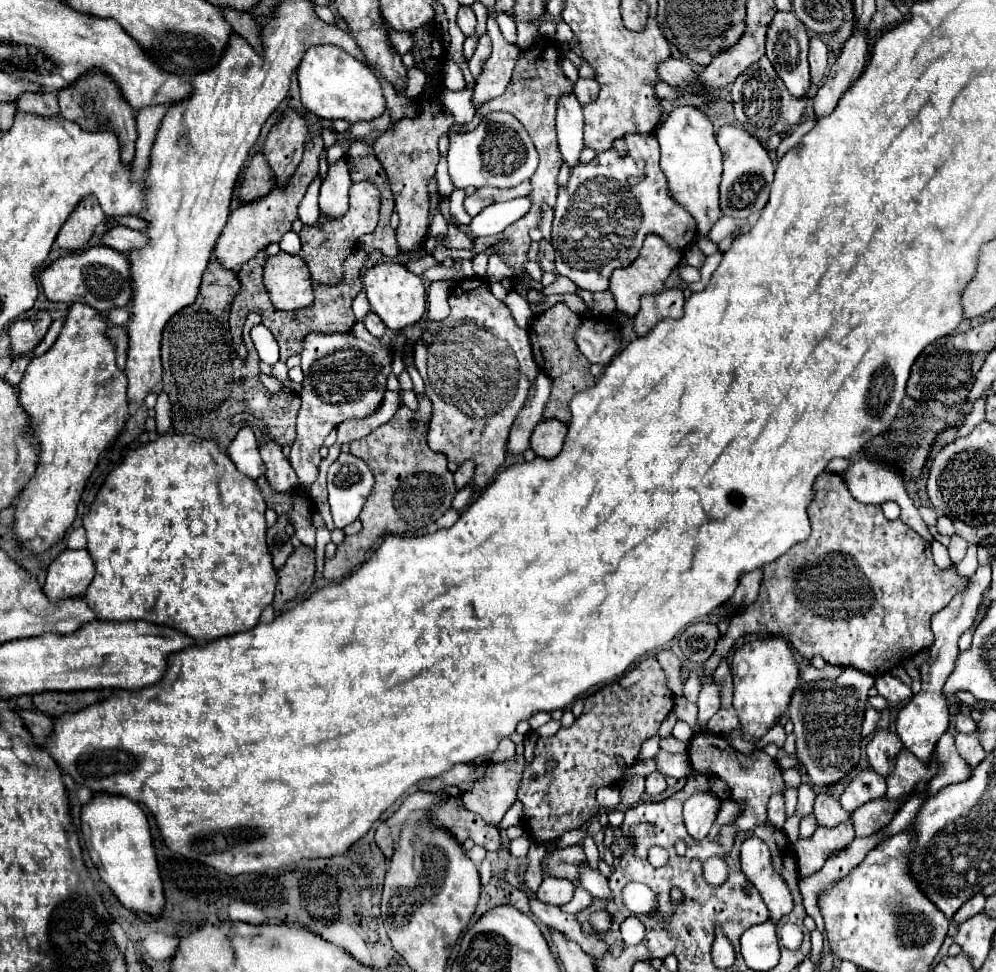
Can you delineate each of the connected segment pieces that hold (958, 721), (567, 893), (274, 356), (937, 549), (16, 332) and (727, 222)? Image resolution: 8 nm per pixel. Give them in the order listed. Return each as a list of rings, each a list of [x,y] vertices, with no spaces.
[[[962,713],[954,715],[954,725],[956,725],[956,731],[960,733],[970,733],[976,729],[976,721],[970,715],[962,715]]]
[[[546,877],[536,891],[536,897],[550,905],[564,905],[574,897],[574,883],[570,879]]]
[[[262,323],[252,329],[252,341],[264,361],[268,361],[270,365],[278,363],[278,343],[276,343],[274,335]]]
[[[934,541],[934,543],[932,543],[932,553],[934,553],[934,561],[936,561],[938,567],[950,567],[950,565],[952,565],[946,547],[944,547],[940,541]]]
[[[40,311],[34,319],[18,319],[10,325],[10,343],[12,355],[18,357],[22,353],[30,353],[46,335],[52,317],[48,311]]]
[[[722,216],[709,232],[709,239],[718,244],[726,236],[731,235],[738,226],[742,226],[743,223],[744,221],[741,219]]]

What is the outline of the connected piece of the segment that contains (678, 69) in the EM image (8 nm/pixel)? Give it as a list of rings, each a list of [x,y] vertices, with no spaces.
[[[674,57],[660,61],[656,67],[656,73],[670,87],[690,87],[692,79],[696,77],[688,59],[674,59]]]

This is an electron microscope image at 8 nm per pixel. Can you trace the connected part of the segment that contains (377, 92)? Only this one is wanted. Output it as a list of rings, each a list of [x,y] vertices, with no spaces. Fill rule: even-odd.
[[[334,45],[310,47],[298,65],[300,97],[306,111],[322,119],[348,119],[352,123],[380,117],[386,109],[382,87],[372,71]]]

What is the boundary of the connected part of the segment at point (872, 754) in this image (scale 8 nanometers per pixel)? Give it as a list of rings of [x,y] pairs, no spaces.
[[[876,729],[866,747],[870,767],[878,775],[884,777],[888,773],[888,767],[892,767],[892,755],[896,755],[896,751],[900,751],[900,747],[902,747],[902,741],[896,733],[892,733],[888,729]]]

